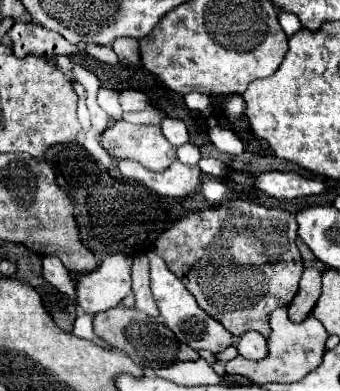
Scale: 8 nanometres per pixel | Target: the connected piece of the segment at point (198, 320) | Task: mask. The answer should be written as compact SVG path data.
M148 252L146 255L150 266L150 287L152 287L154 299L158 303L160 315L164 319L164 325L168 329L172 329L176 333L176 337L180 337L180 341L184 341L186 345L190 345L194 351L200 351L200 349L208 349L212 353L224 351L232 343L232 335L216 319L212 319L206 311L202 311L198 307L194 295L166 267L166 263L162 258L158 257L154 252Z

